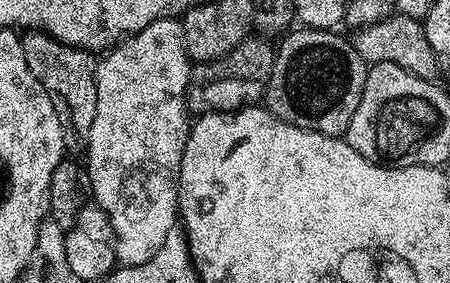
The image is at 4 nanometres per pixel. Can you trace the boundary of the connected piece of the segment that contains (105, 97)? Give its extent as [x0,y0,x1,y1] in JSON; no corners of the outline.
[86,17,193,267]

